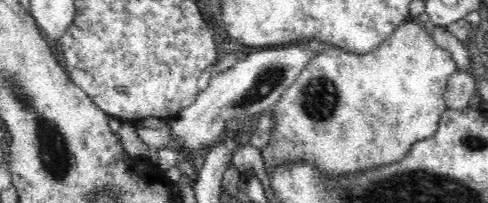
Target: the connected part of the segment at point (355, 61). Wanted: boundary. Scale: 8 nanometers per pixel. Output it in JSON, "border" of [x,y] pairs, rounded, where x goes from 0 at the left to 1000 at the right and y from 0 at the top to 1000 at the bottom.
{"border":[[[838,99],[822,113],[805,153],[805,167],[791,187],[770,246],[750,256],[748,266],[730,266],[695,232],[678,232],[672,246],[664,246],[633,315],[617,345],[613,384],[600,404],[584,453],[572,478],[572,493],[555,532],[566,571],[566,626],[559,635],[557,665],[549,714],[535,734],[539,803],[543,808],[543,837],[561,833],[570,823],[568,808],[576,798],[600,798],[600,788],[641,788],[650,798],[650,818],[658,837],[666,837],[674,867],[691,867],[691,857],[703,857],[703,847],[727,847],[727,837],[740,837],[740,828],[756,828],[756,818],[785,818],[797,803],[807,803],[830,778],[830,764],[844,734],[848,700],[883,680],[900,621],[904,571],[918,522],[910,498],[912,438],[920,394],[920,379],[934,350],[932,291],[920,246],[904,236],[891,207],[889,177],[883,172],[875,148],[855,118],[852,99]]]}

